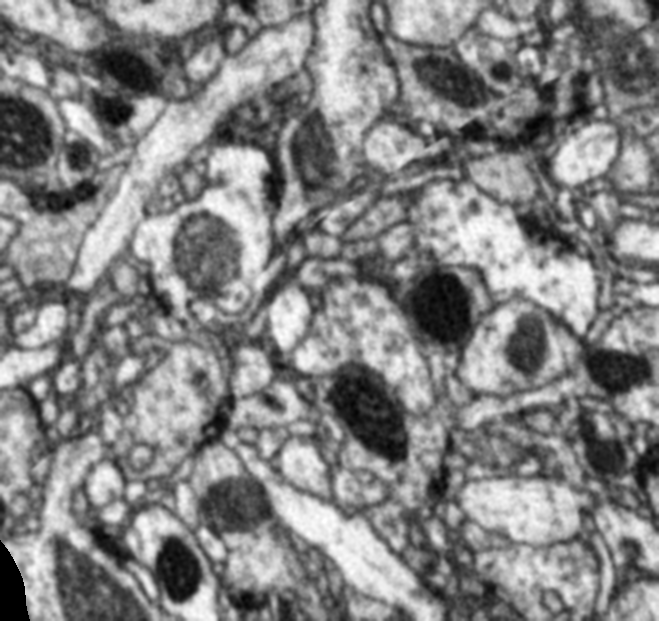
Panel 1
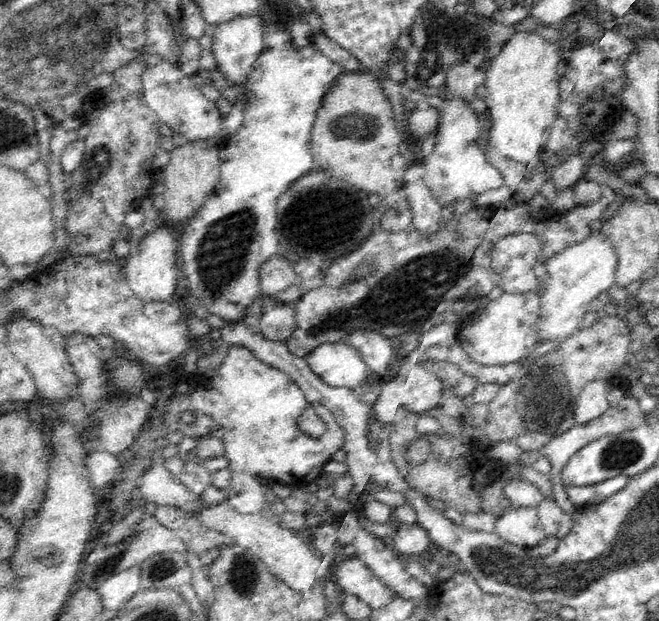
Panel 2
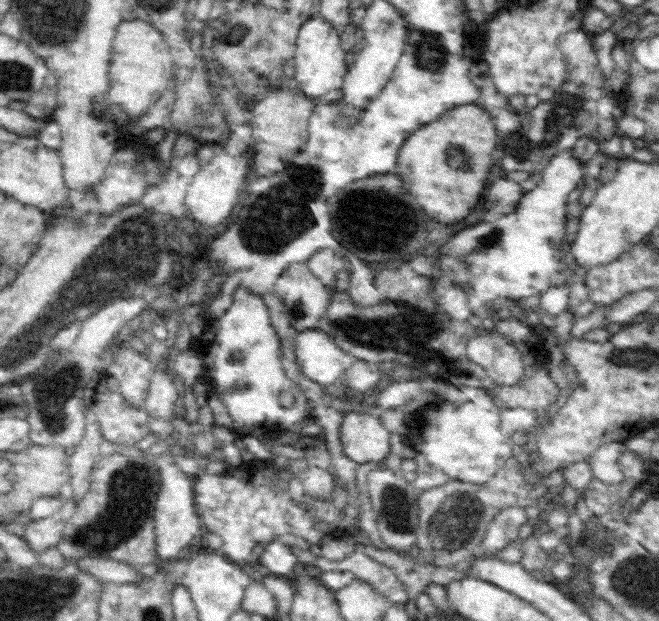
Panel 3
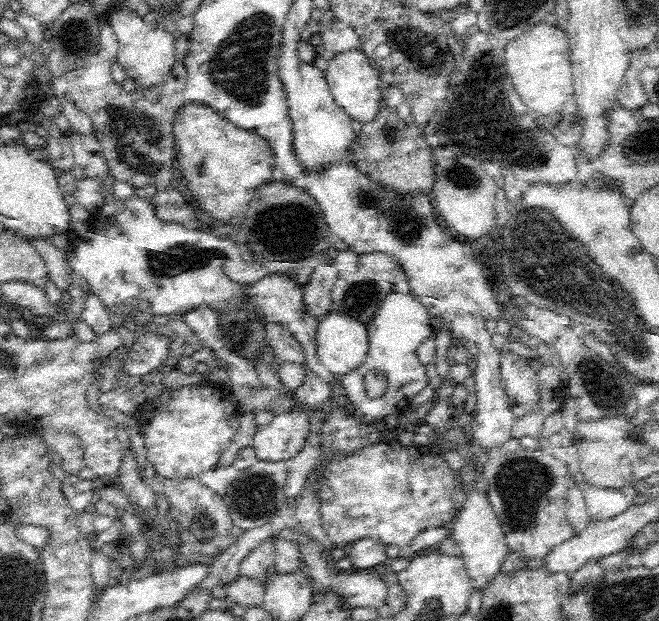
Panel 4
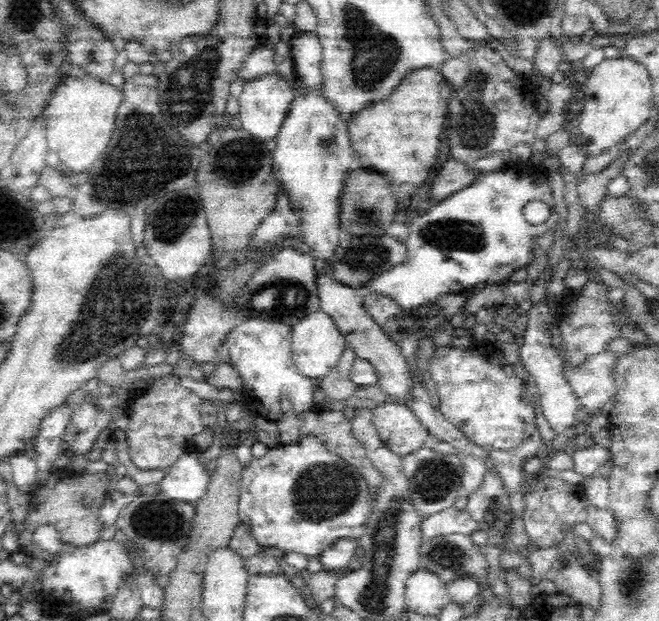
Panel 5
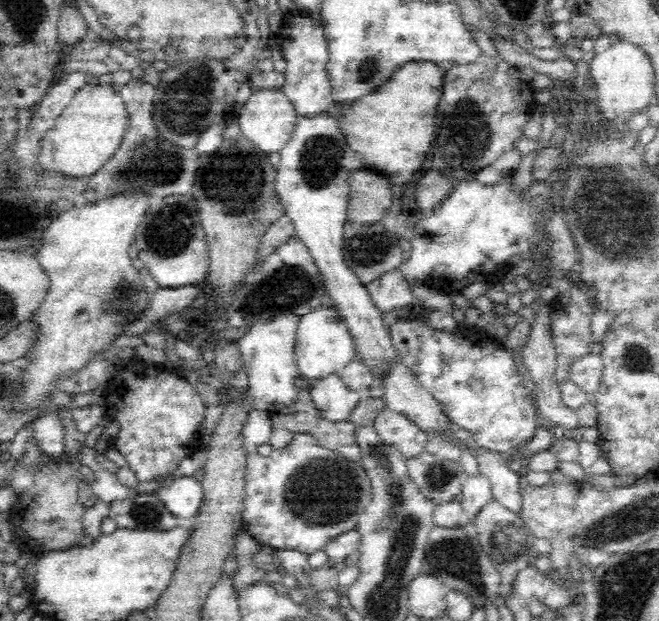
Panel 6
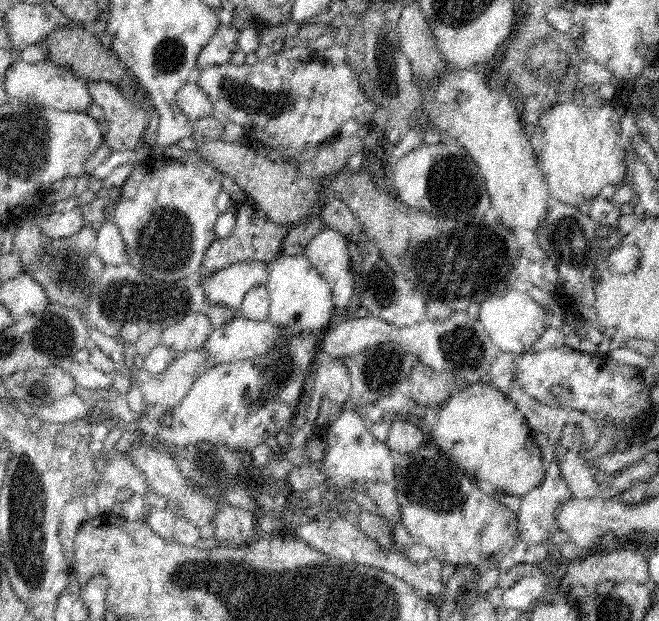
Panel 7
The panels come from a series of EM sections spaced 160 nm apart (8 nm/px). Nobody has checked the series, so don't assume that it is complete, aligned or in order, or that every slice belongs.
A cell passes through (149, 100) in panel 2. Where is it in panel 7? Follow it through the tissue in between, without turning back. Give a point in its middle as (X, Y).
(514, 322)

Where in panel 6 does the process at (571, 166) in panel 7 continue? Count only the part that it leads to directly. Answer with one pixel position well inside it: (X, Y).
(86, 135)

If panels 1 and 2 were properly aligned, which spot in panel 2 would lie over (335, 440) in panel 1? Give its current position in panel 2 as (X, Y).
(472, 300)

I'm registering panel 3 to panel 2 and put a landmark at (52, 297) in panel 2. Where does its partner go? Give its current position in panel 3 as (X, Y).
(121, 148)

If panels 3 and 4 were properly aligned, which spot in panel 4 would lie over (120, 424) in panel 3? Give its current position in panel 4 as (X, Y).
(533, 421)

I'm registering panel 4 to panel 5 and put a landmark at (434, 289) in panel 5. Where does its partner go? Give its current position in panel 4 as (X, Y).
(212, 311)

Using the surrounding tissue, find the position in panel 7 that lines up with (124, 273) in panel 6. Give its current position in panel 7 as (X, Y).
(438, 132)

